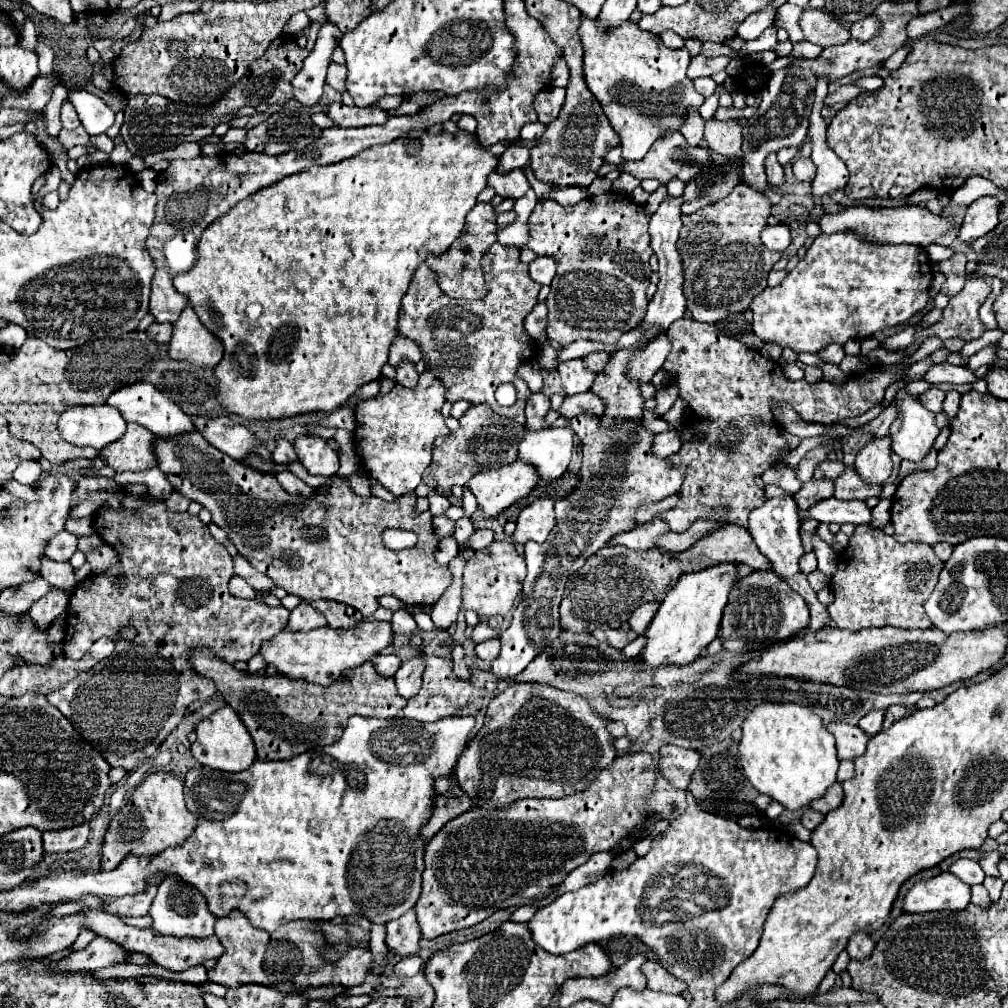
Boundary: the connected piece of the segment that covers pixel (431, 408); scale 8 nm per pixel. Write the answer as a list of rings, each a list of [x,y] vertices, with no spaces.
[[[424,370],[414,390],[394,386],[390,394],[364,400],[356,406],[354,447],[360,455],[362,468],[394,496],[404,496],[416,490],[422,482],[422,472],[430,466],[434,440],[450,432],[444,424],[444,416],[440,414],[444,402],[444,386]]]

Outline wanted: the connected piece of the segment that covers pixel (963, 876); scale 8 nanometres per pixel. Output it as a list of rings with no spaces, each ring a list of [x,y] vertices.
[[[967,858],[956,860],[950,866],[950,872],[956,874],[956,876],[960,876],[960,880],[966,882],[966,884],[970,884],[970,886],[982,884],[986,877],[979,862]]]

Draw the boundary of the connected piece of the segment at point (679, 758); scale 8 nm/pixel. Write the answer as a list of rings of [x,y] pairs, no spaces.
[[[664,746],[662,750],[660,770],[674,788],[688,788],[688,776],[694,774],[698,764],[700,754],[696,750],[684,750],[678,746]]]

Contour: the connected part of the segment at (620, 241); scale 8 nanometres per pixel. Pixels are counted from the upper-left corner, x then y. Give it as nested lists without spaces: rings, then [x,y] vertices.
[[[606,193],[588,196],[574,206],[560,206],[556,200],[540,200],[528,218],[530,240],[528,248],[536,254],[546,254],[556,260],[556,272],[560,280],[552,280],[552,290],[546,300],[548,304],[548,338],[566,346],[580,338],[602,344],[618,342],[624,330],[632,330],[636,322],[644,320],[646,314],[646,288],[650,284],[650,234],[648,234],[648,212],[644,206],[634,204],[623,193]]]

